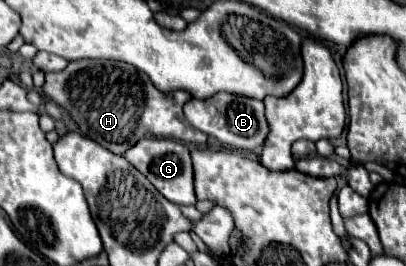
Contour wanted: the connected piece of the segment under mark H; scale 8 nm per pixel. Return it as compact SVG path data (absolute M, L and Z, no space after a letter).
M98 59L70 61L64 71L46 75L42 93L68 111L82 135L94 139L116 155L124 155L146 135L176 139L186 145L206 145L206 135L188 125L182 113L182 107L190 99L190 93L162 93L154 89L148 75L128 63Z

